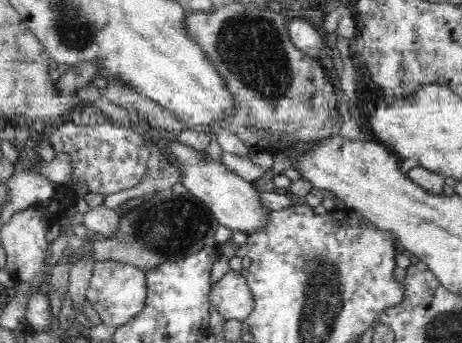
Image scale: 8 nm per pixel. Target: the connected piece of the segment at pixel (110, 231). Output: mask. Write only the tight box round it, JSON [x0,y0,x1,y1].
[83,194,121,239]

